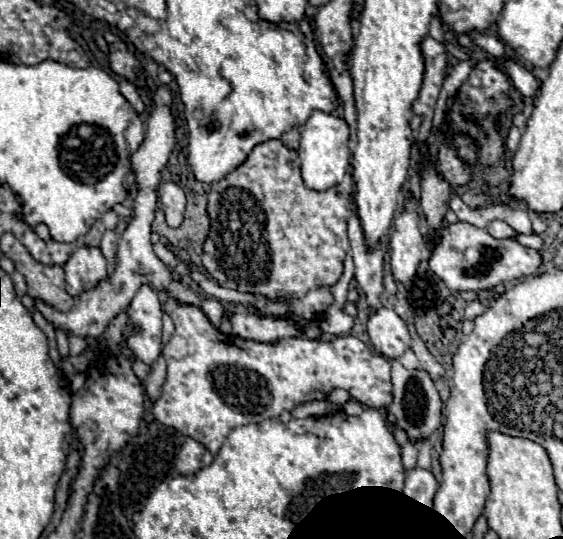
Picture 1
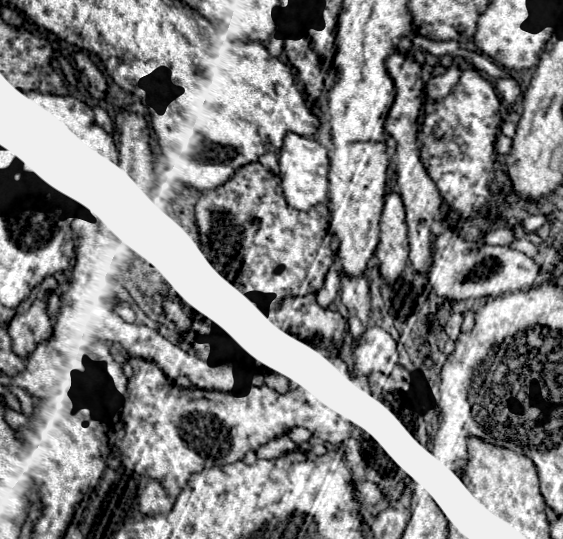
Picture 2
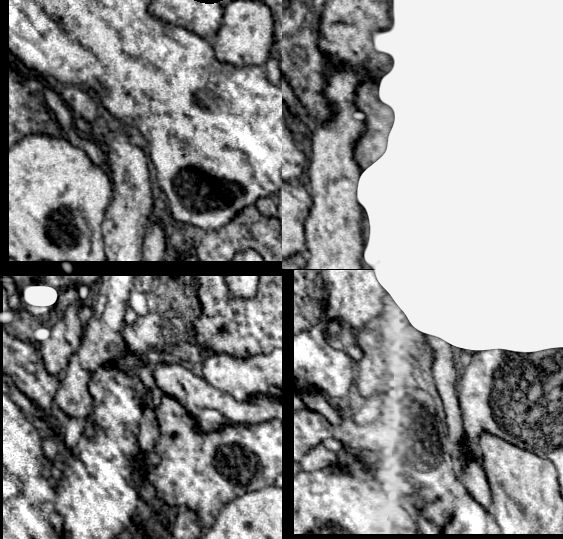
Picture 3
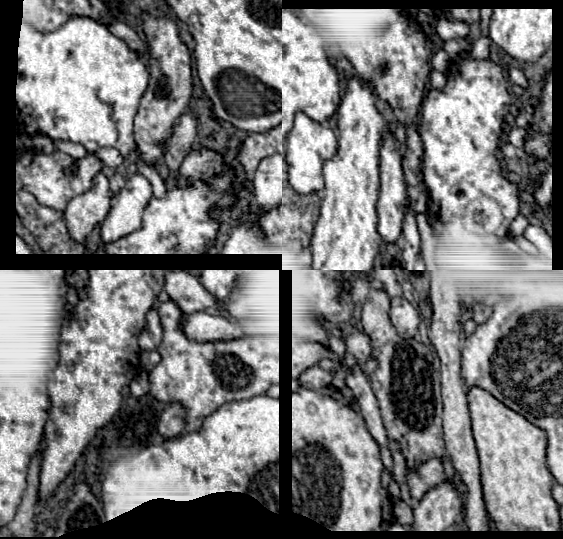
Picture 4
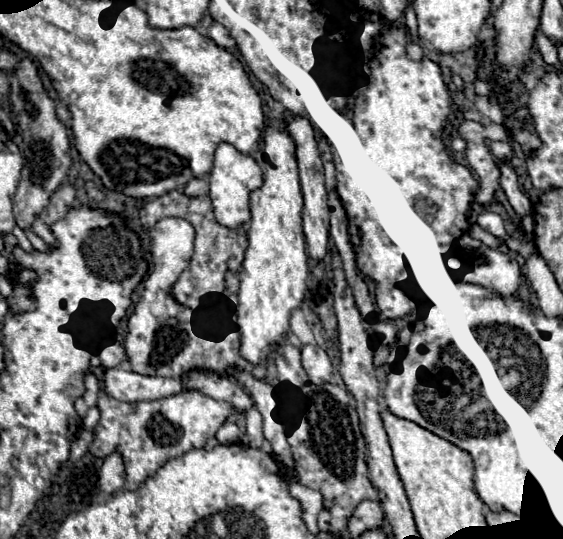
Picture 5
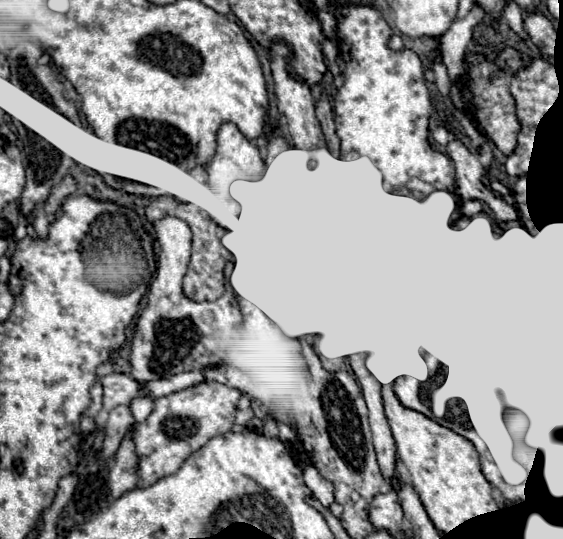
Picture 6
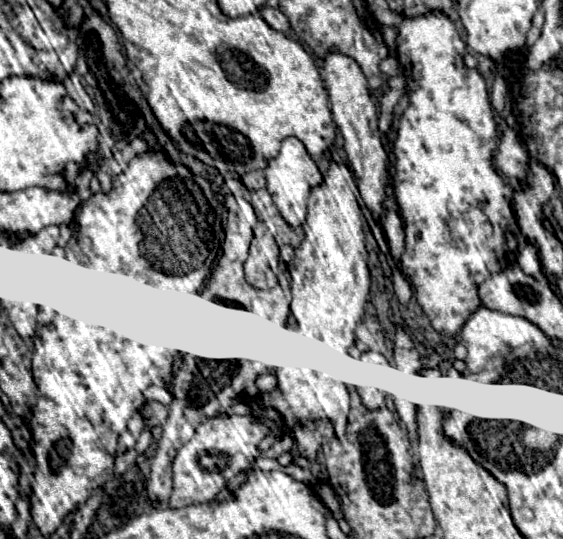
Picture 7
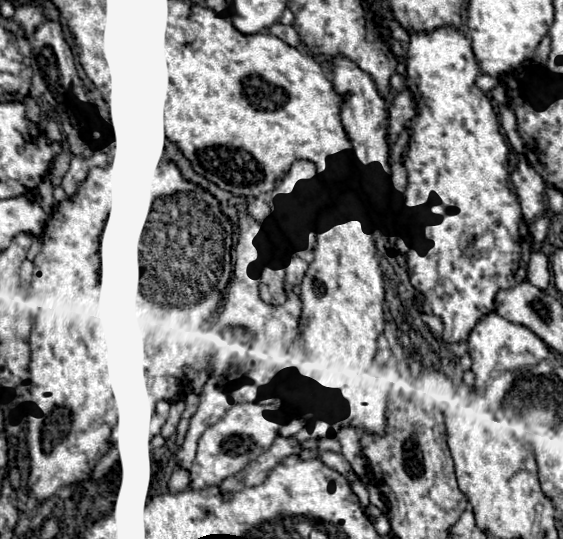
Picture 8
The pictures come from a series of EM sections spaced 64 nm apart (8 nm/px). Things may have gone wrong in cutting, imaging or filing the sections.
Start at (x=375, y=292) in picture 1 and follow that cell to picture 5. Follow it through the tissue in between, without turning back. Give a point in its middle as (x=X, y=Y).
(x=329, y=451)

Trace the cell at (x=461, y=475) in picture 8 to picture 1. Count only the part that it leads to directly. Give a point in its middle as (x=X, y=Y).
(x=522, y=507)

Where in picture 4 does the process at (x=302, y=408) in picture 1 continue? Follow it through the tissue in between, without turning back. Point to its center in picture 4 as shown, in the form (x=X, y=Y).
(x=315, y=378)

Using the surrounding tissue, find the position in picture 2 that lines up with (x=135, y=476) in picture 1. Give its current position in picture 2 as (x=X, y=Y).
(x=101, y=520)

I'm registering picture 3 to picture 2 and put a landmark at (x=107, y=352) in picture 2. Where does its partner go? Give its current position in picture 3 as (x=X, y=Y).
(x=135, y=385)

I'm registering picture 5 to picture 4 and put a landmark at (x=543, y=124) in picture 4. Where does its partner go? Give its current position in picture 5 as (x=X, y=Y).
(x=483, y=113)

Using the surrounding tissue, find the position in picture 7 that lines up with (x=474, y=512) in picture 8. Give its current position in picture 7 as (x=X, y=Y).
(x=443, y=533)

